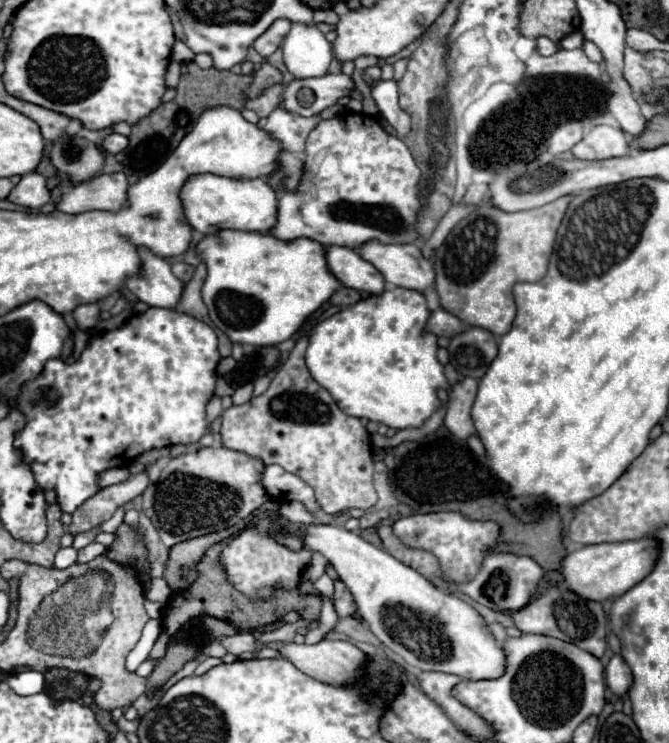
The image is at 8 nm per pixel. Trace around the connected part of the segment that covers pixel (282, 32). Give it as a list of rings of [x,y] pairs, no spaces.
[[[276,19],[256,41],[254,41],[254,49],[262,55],[262,57],[270,57],[280,43],[284,41],[286,33],[290,31],[292,23],[288,19]]]

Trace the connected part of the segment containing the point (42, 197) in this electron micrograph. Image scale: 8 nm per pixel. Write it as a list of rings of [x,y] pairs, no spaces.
[[[30,173],[20,179],[20,183],[10,193],[8,201],[28,209],[40,209],[42,205],[52,201],[52,197],[50,189],[46,187],[46,179],[40,173]]]

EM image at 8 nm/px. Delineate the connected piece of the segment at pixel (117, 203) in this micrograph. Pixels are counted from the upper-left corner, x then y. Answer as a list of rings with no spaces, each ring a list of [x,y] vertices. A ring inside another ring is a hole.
[[[124,173],[98,175],[62,193],[60,201],[56,203],[56,209],[62,213],[118,211],[126,205],[126,191],[128,179]]]

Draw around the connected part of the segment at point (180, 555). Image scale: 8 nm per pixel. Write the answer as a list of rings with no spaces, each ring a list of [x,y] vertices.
[[[236,525],[236,527],[230,527],[226,531],[218,531],[218,533],[210,533],[210,535],[202,535],[198,539],[190,539],[186,543],[178,543],[172,547],[170,551],[170,559],[168,559],[168,565],[166,565],[166,581],[172,589],[176,591],[184,591],[186,585],[178,585],[178,577],[176,577],[176,567],[192,567],[192,563],[198,563],[202,559],[202,555],[216,543],[236,535],[238,531],[242,529],[242,525]]]

